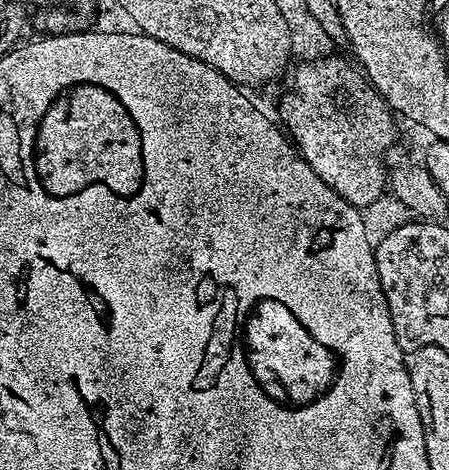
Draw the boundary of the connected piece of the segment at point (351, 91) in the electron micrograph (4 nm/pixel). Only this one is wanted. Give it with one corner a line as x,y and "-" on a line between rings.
325,59
303,66
305,68
297,75
297,88
281,103
281,115
285,118
283,127
288,138
309,162
311,169
315,169
317,176
351,206
364,209
386,194
385,152
396,140
394,137
397,127
393,124
394,112
385,102
385,98
366,80
364,74
346,59

